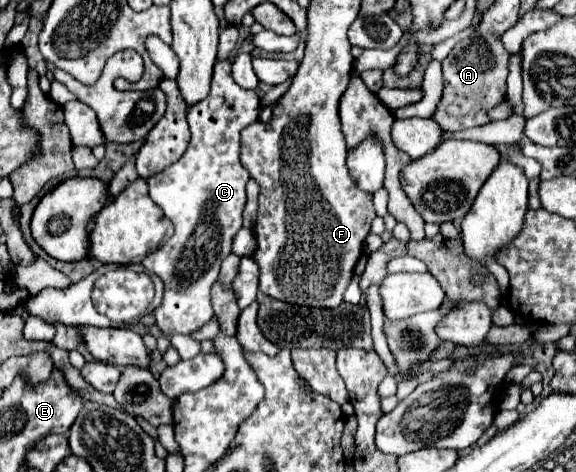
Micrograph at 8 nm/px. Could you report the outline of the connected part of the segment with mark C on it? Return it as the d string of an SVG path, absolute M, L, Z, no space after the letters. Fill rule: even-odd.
M216 60L212 88L210 94L194 104L188 110L188 126L192 132L192 140L184 156L162 170L160 174L148 178L150 184L150 198L164 210L166 218L174 224L172 238L156 252L148 254L142 260L142 266L148 272L154 272L164 282L164 300L154 310L156 326L166 336L174 334L192 334L200 330L212 318L212 304L210 304L210 288L218 278L222 260L232 252L232 240L242 228L242 210L246 204L246 182L250 180L248 170L240 162L240 132L244 126L250 126L258 120L260 114L260 98L254 90L242 90L232 80L232 62L230 60Z

